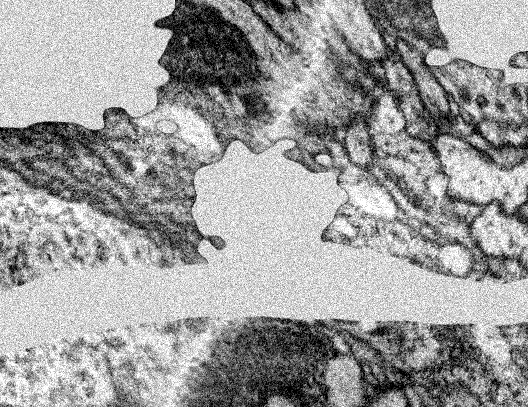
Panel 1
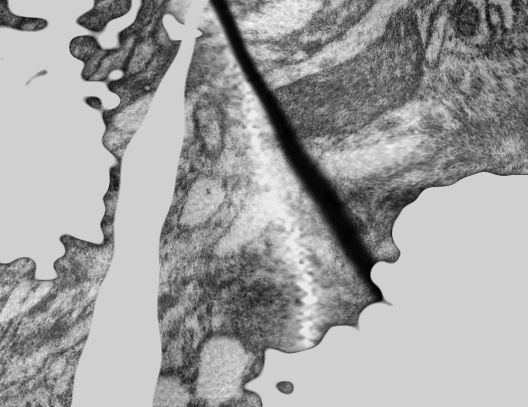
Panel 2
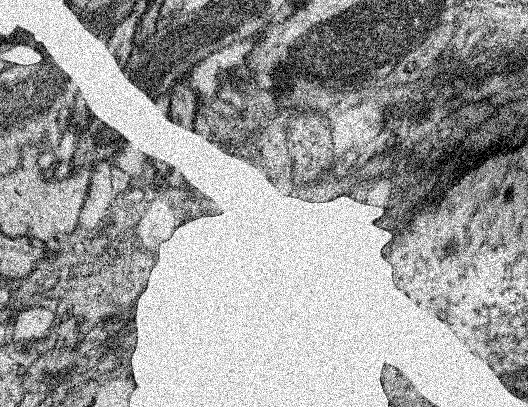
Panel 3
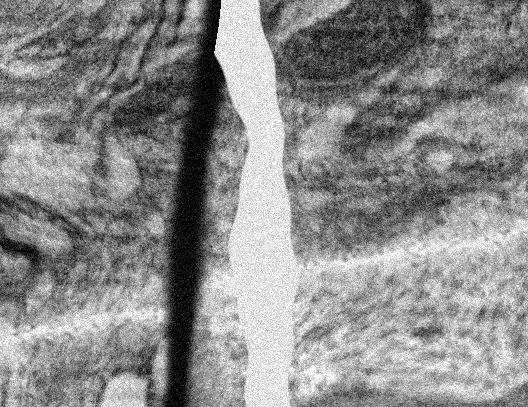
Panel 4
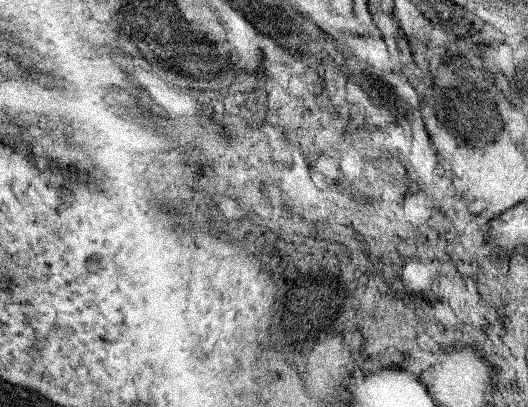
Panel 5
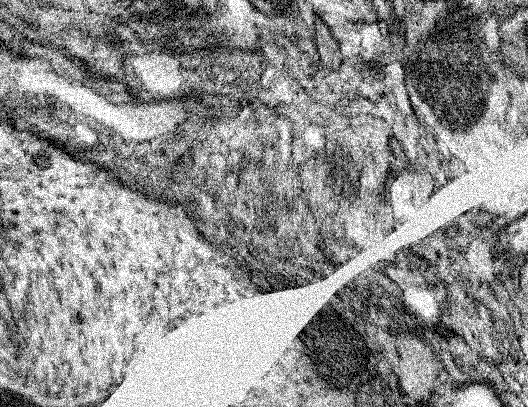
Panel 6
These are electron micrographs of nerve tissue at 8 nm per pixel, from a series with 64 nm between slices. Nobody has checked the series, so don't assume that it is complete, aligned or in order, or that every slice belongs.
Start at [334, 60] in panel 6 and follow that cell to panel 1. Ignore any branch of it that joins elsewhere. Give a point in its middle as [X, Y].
[357, 144]

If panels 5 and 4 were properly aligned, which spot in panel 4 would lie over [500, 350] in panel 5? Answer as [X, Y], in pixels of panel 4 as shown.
[37, 364]

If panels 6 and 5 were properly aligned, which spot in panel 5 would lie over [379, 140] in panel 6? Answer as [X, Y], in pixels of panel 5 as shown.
[396, 171]

